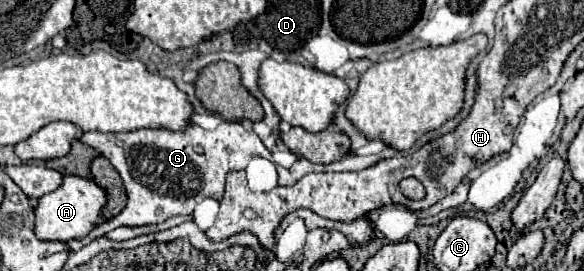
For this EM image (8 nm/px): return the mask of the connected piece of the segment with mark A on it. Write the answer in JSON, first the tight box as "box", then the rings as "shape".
{"box":[34,176,106,240],"shape":[[[64,176],[62,184],[54,192],[38,198],[38,204],[34,208],[34,234],[38,236],[38,240],[80,240],[96,226],[98,214],[104,208],[104,204],[106,194],[98,184],[94,184],[92,180],[84,180],[80,176]]]}

